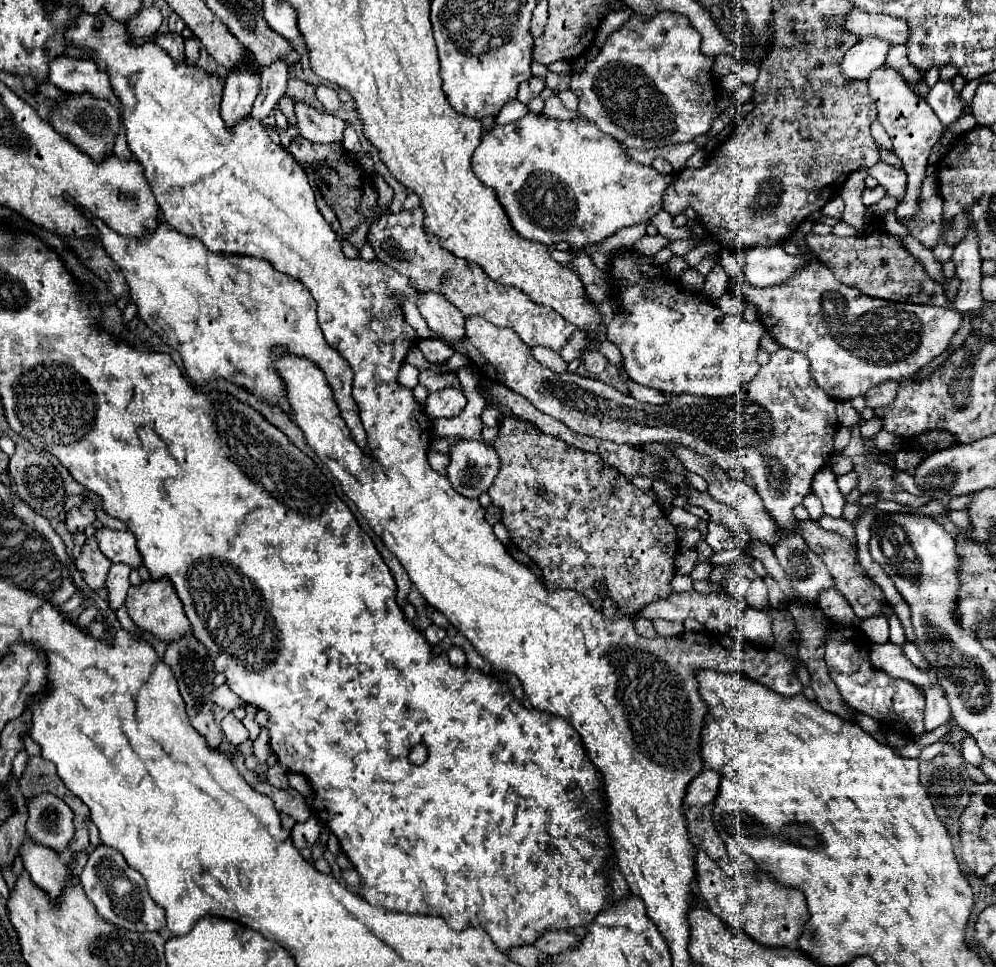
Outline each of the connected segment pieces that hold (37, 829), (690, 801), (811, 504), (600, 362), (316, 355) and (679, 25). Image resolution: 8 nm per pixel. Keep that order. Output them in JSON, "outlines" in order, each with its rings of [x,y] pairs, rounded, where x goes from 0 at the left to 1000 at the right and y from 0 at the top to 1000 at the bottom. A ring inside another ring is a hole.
{"outlines":[[[[54,821],[32,823],[28,827],[26,862],[32,871],[62,883],[74,865],[74,840]]],[[[707,794],[691,813],[689,813],[689,823],[687,831],[689,834],[707,834],[717,829],[719,819],[721,819],[721,800],[717,796]]],[[[811,511],[811,513],[807,513],[805,523],[813,529],[813,536],[815,536],[815,538],[821,538],[821,536],[825,534],[825,521],[823,521],[823,515],[821,515],[819,511]]],[[[598,360],[588,362],[586,368],[584,368],[584,372],[586,372],[586,378],[588,378],[588,383],[592,387],[602,387],[608,381],[608,374],[610,374]]],[[[100,225],[92,228],[94,236],[100,242],[100,248],[108,261],[108,265],[116,271],[122,279],[129,296],[131,296],[131,310],[139,316],[139,327],[173,360],[177,360],[185,372],[185,381],[189,389],[197,397],[207,397],[215,391],[225,391],[235,397],[249,401],[251,405],[259,407],[265,416],[279,418],[285,412],[285,397],[283,391],[273,378],[271,360],[285,358],[299,368],[307,368],[315,372],[323,385],[327,387],[335,410],[339,414],[341,426],[345,436],[349,438],[355,455],[369,467],[367,463],[367,449],[359,430],[359,420],[353,416],[353,383],[349,374],[325,352],[325,345],[319,337],[317,329],[317,312],[295,287],[283,283],[275,277],[273,271],[257,265],[243,265],[243,263],[225,263],[225,261],[211,261],[201,246],[187,244],[177,236],[171,236],[169,230],[161,228],[157,236],[147,238],[143,244],[122,244],[114,240],[106,230]]],[[[667,10],[659,12],[655,19],[647,19],[635,12],[635,17],[608,39],[600,58],[588,64],[586,72],[574,74],[572,93],[580,99],[580,116],[629,153],[665,153],[671,149],[695,147],[699,141],[709,139],[723,120],[721,103],[725,93],[715,68],[717,60],[705,56],[703,35],[687,14]]]]}

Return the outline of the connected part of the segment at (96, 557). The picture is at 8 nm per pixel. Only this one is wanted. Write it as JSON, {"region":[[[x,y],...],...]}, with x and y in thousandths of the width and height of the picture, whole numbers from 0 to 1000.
{"region":[[[88,556],[82,565],[80,577],[76,577],[76,587],[84,592],[84,600],[92,610],[106,608],[106,596],[110,589],[110,579],[100,571],[96,556]]]}

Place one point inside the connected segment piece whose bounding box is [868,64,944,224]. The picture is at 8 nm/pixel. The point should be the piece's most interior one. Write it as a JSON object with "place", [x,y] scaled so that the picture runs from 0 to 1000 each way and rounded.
{"place":[917,131]}

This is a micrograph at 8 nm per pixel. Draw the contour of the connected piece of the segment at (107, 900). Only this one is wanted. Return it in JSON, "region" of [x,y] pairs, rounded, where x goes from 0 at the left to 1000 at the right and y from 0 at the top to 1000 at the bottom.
{"region":[[[104,873],[96,875],[88,885],[88,891],[80,904],[80,912],[90,933],[96,937],[96,943],[102,949],[114,953],[116,958],[122,958],[127,962],[139,962],[139,964],[147,964],[147,962],[159,964],[167,958],[165,941],[151,929],[145,908],[133,896],[129,896],[124,885],[118,883],[114,877]]]}

